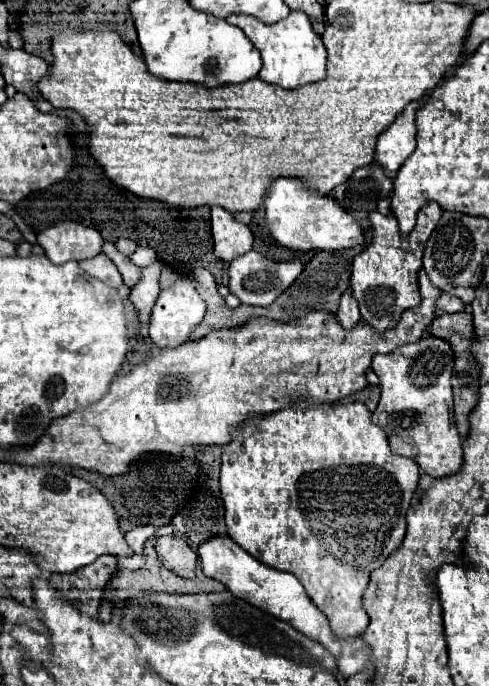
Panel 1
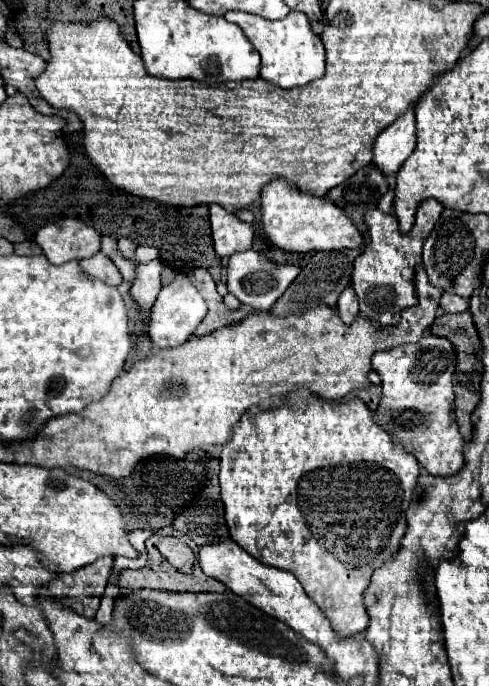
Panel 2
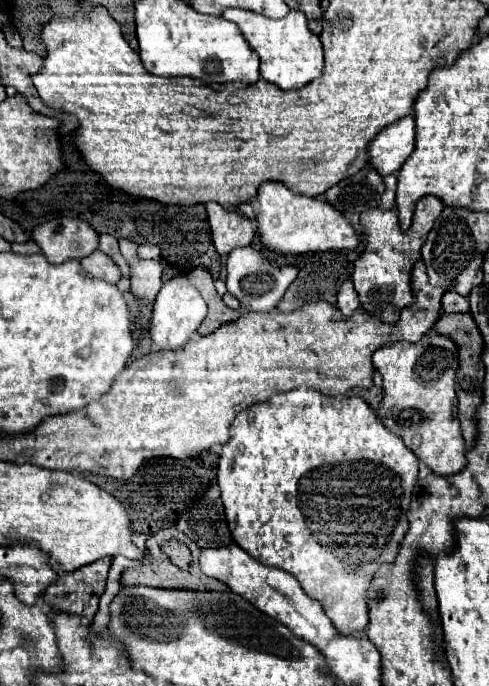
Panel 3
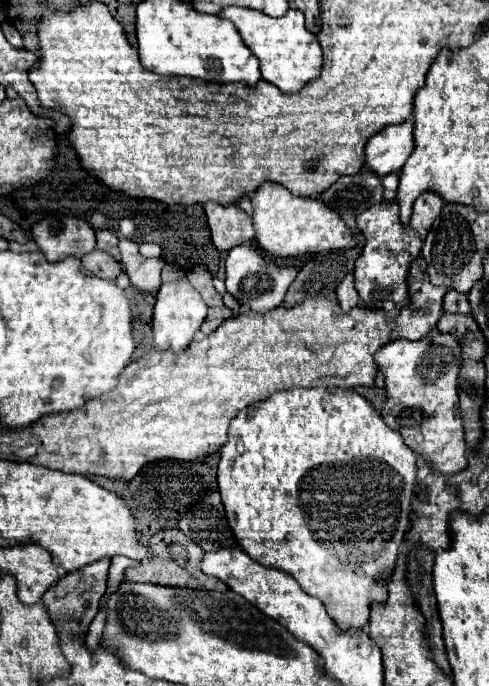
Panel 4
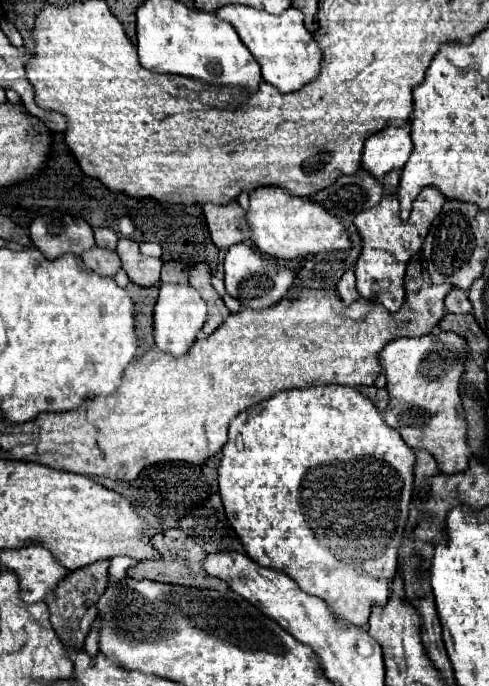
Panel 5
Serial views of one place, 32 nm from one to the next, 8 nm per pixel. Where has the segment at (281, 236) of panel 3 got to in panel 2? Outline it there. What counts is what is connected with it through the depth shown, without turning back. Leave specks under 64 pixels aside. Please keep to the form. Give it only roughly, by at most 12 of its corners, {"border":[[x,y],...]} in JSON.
{"border":[[284,180],[262,188],[264,238],[278,250],[358,248],[328,198]]}

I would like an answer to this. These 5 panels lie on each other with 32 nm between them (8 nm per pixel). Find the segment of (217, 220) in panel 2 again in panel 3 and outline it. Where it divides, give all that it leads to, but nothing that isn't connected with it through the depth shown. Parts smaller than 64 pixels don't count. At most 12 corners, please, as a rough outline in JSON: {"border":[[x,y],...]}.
{"border":[[208,202],[218,254],[252,242],[254,224],[236,208]]}

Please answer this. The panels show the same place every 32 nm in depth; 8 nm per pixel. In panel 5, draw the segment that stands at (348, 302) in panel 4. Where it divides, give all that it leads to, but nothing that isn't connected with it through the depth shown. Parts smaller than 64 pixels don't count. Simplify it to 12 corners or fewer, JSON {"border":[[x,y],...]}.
{"border":[[354,266],[336,286],[344,304],[358,300]]}

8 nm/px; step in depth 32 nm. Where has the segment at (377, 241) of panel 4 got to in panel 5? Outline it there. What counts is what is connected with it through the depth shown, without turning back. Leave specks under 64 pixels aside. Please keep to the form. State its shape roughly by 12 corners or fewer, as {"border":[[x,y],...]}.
{"border":[[396,194],[356,214],[356,288],[398,312],[406,264],[444,194],[418,194],[408,220]]}

